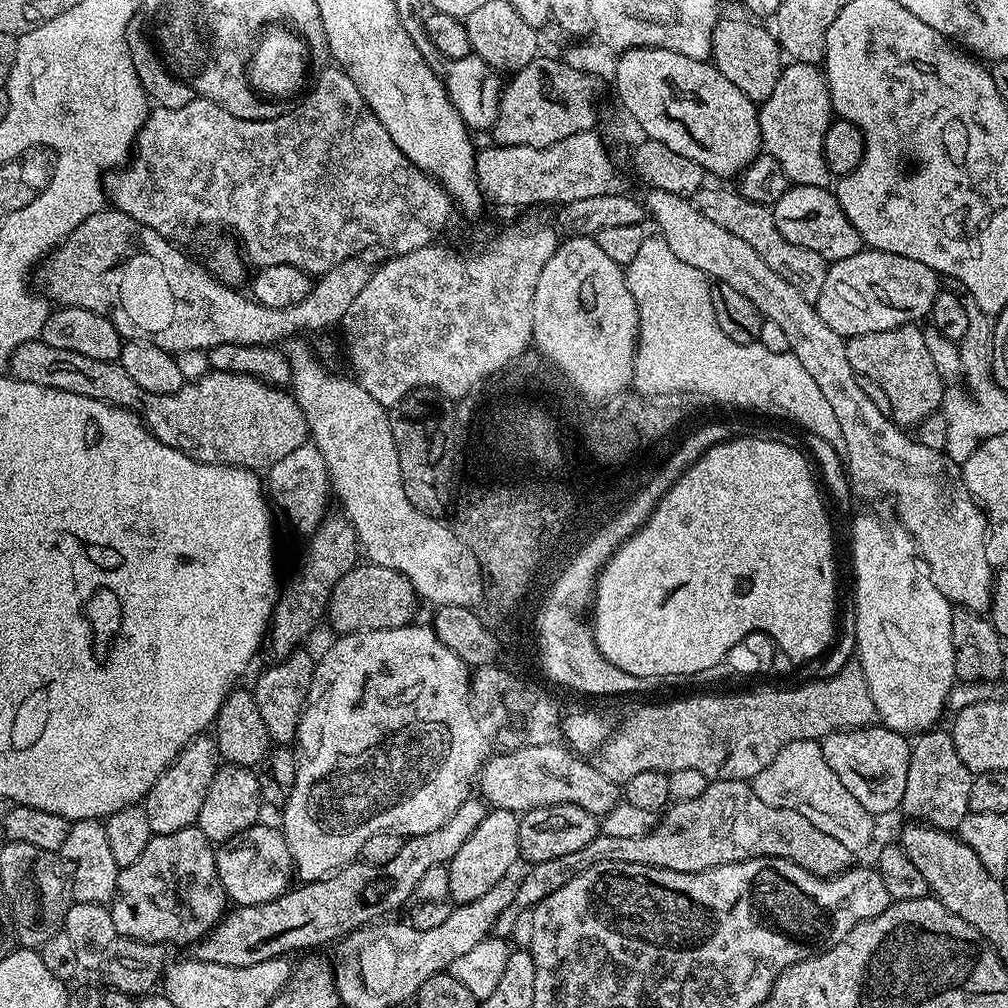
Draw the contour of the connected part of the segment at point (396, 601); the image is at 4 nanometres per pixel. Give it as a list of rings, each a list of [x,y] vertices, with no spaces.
[[[360,562],[340,579],[338,586],[334,586],[328,599],[326,624],[336,634],[402,628],[413,623],[416,604],[418,595],[408,579],[386,566]]]

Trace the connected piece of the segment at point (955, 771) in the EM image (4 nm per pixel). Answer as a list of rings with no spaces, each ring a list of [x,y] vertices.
[[[929,730],[915,737],[910,754],[910,771],[906,774],[906,794],[902,794],[899,811],[905,812],[909,821],[955,833],[962,818],[969,814],[970,786],[974,774],[966,762],[958,758],[951,731],[940,731]]]

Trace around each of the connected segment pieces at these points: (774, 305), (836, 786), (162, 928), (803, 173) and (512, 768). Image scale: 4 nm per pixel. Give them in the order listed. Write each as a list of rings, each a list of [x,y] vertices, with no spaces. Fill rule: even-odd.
[[[657,188],[651,189],[647,194],[649,196],[642,200],[647,215],[656,223],[655,231],[666,242],[666,246],[674,250],[677,258],[682,258],[682,262],[694,266],[694,270],[711,278],[715,283],[738,290],[738,294],[754,302],[765,320],[782,326],[786,339],[790,342],[792,356],[798,358],[798,362],[802,362],[802,367],[806,369],[806,374],[814,378],[818,390],[822,390],[822,398],[830,402],[830,410],[834,410],[838,426],[842,426],[842,438],[846,438],[843,455],[846,457],[848,480],[855,487],[857,484],[868,492],[881,492],[892,499],[892,504],[896,507],[895,519],[909,532],[916,549],[928,563],[934,586],[938,586],[938,590],[942,590],[942,594],[954,606],[968,608],[971,612],[987,613],[992,606],[994,579],[994,569],[986,558],[984,545],[988,522],[984,518],[984,509],[966,490],[961,465],[954,463],[943,451],[930,449],[911,435],[908,437],[909,433],[899,424],[895,424],[891,415],[882,413],[874,406],[874,402],[870,402],[868,395],[858,386],[856,372],[850,366],[850,358],[846,358],[845,337],[834,334],[834,330],[830,330],[830,326],[826,326],[826,322],[822,322],[822,318],[816,313],[815,303],[794,290],[794,286],[790,286],[790,282],[786,282],[782,274],[771,269],[758,255],[758,250],[754,250],[754,246],[749,246],[742,242],[742,238],[730,234],[730,230],[718,226],[718,222],[710,222],[710,218],[699,212],[691,199],[678,194],[666,194],[664,190]]]
[[[792,740],[773,758],[770,766],[766,766],[766,770],[762,770],[762,774],[754,777],[750,783],[754,794],[758,794],[758,798],[762,798],[762,802],[766,802],[766,806],[798,810],[798,814],[810,818],[810,822],[814,822],[814,826],[818,826],[818,830],[830,834],[830,838],[838,838],[838,842],[842,842],[842,846],[846,846],[854,854],[859,853],[859,848],[866,847],[876,832],[876,824],[872,821],[875,820],[873,813],[868,812],[866,806],[862,806],[862,802],[858,802],[858,798],[854,798],[854,794],[850,794],[850,790],[846,790],[846,786],[842,786],[838,774],[834,774],[834,770],[830,770],[830,762],[826,762],[817,741]]]
[[[193,826],[174,830],[174,834],[153,834],[138,862],[120,870],[110,911],[117,937],[163,946],[192,946],[223,919],[229,904],[218,878],[216,848],[200,828]]]
[[[785,63],[770,98],[762,101],[758,111],[763,151],[782,166],[789,182],[828,188],[830,173],[822,154],[822,138],[826,138],[834,113],[823,71],[815,64]]]
[[[563,743],[546,746],[519,746],[489,755],[488,761],[480,769],[478,792],[485,804],[492,808],[510,810],[523,814],[542,806],[573,804],[590,810],[598,818],[603,818],[614,806],[621,803],[622,788],[606,774],[597,770],[595,763],[586,761],[570,751]]]

